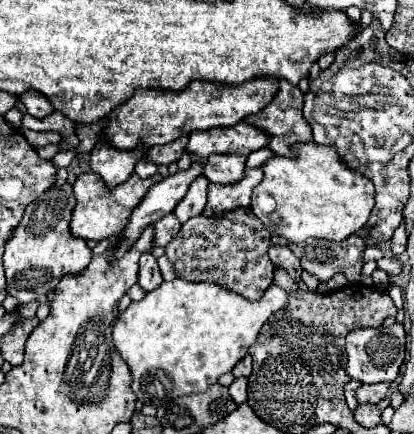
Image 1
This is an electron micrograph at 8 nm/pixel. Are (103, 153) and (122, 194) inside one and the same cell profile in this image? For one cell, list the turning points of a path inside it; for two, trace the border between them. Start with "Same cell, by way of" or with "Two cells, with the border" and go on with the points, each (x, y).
Two cells, with the border (92, 170), (103, 178), (109, 189), (114, 189), (117, 185), (123, 184), (134, 172)

